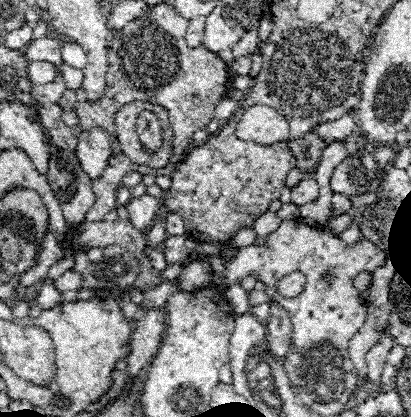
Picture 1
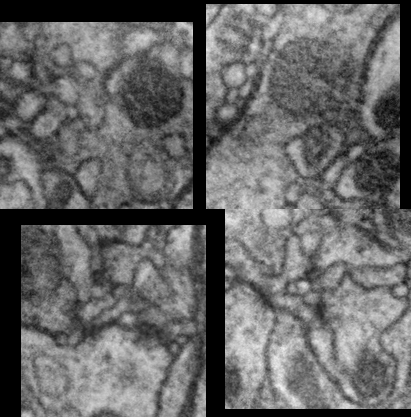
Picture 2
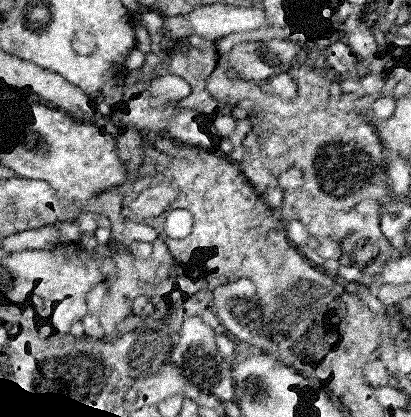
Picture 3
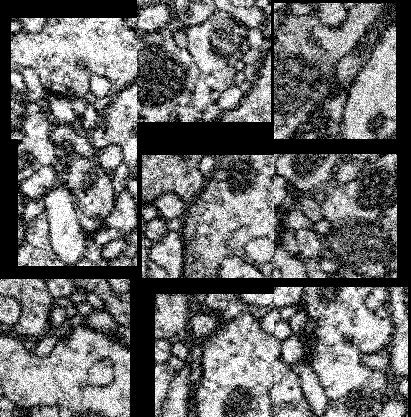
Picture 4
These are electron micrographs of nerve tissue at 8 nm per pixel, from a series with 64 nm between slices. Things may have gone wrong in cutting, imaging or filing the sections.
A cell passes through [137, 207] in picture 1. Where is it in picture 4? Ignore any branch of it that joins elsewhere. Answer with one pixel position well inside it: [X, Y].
[166, 259]

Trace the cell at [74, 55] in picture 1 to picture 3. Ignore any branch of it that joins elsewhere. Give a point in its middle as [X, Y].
[371, 82]

